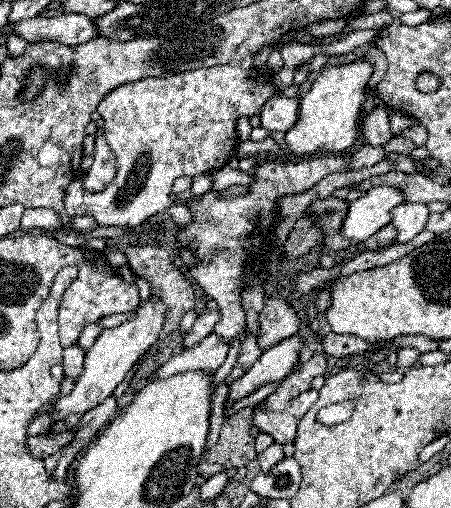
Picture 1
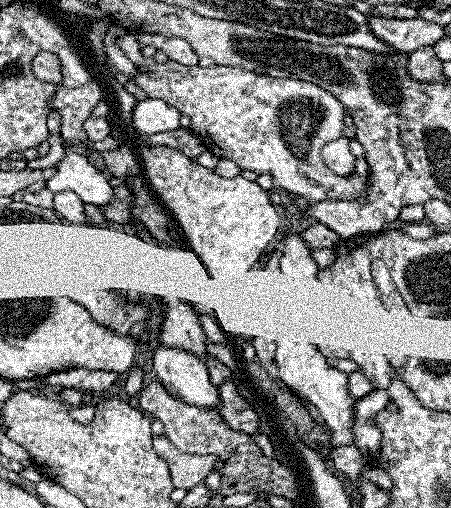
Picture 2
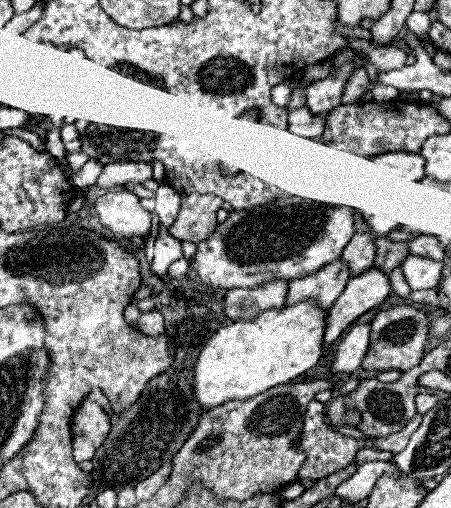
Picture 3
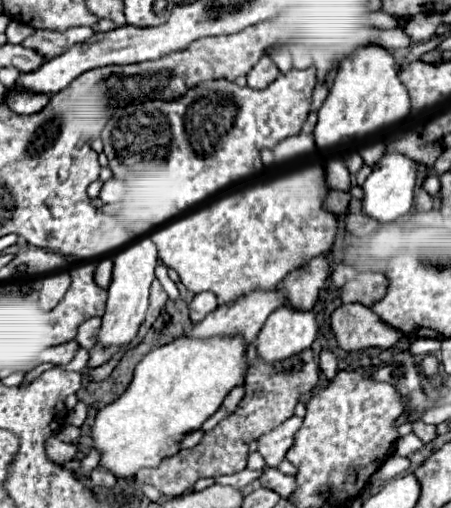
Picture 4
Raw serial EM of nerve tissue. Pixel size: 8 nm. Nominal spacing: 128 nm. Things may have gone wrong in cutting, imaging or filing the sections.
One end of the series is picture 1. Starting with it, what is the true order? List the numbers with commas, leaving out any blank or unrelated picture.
1, 2, 4, 3

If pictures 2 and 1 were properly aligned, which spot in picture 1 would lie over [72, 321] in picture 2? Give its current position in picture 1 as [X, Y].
[400, 282]

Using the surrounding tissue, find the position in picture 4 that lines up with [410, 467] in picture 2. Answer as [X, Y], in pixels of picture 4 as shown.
[19, 418]

